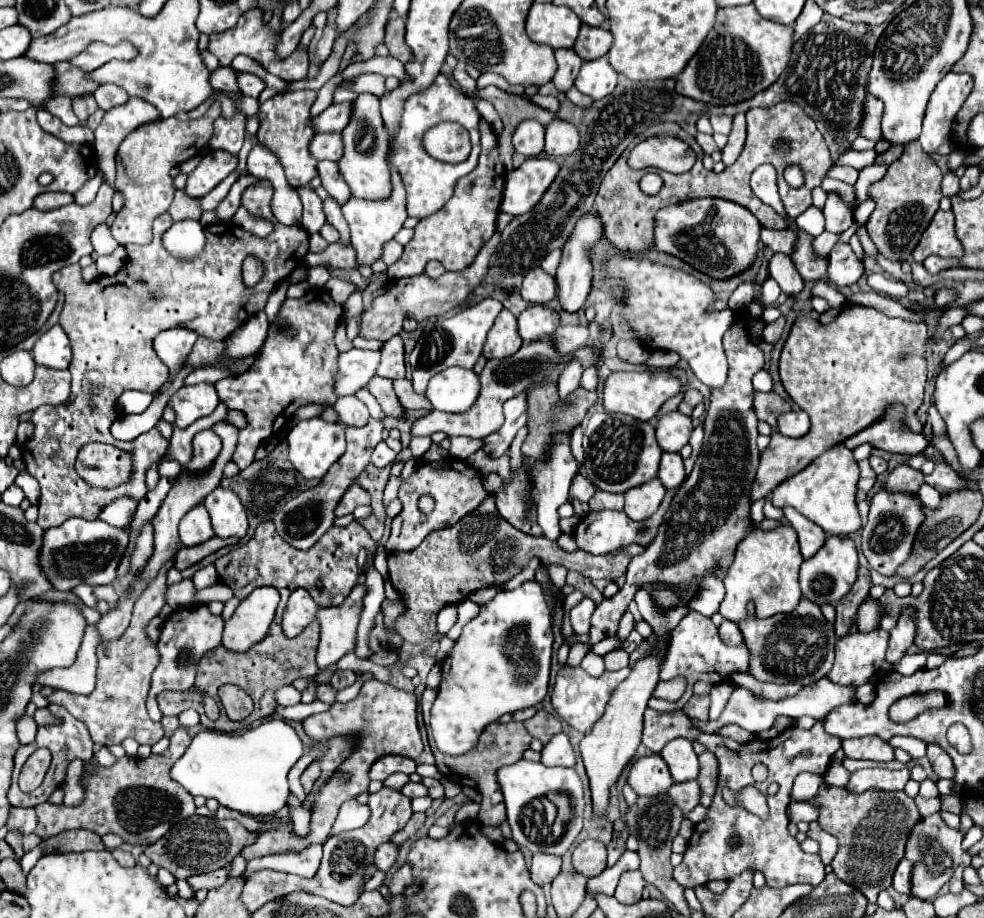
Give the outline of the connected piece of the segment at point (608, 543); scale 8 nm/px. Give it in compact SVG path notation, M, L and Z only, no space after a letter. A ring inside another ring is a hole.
M679 488L669 490L669 492L665 494L665 498L663 498L659 510L657 510L651 518L647 518L647 520L643 520L643 522L633 522L631 518L627 518L625 512L611 512L611 510L589 512L587 516L581 518L579 528L575 528L575 532L573 532L575 540L579 540L579 542L577 542L579 548L585 550L585 552L589 552L589 554L609 554L609 552L621 548L621 546L627 546L627 544L641 544L641 546L647 546L647 544L653 540L653 534L657 534L657 526L661 524L661 520L663 520L663 516L665 516L665 512L667 512L667 508L669 508L673 496L677 494L677 490L679 490Z

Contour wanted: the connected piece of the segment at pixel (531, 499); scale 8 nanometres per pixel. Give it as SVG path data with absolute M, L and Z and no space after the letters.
M523 426L511 448L509 448L509 458L511 458L511 470L513 478L503 484L503 488L495 494L497 498L497 510L499 514L517 530L531 534L531 536L541 536L543 530L537 522L527 518L527 508L537 502L537 492L533 486L533 462L525 464L525 458L521 454L521 444L527 436L527 428Z

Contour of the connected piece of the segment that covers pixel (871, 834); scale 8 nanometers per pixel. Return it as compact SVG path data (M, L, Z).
M823 782L815 802L821 802L819 826L839 840L839 850L831 862L833 874L857 888L869 902L875 902L879 892L891 886L893 872L905 854L909 830L921 818L915 800L905 792L879 790L867 790L857 796Z

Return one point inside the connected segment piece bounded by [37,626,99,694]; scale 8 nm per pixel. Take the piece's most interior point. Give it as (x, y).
(80, 678)

